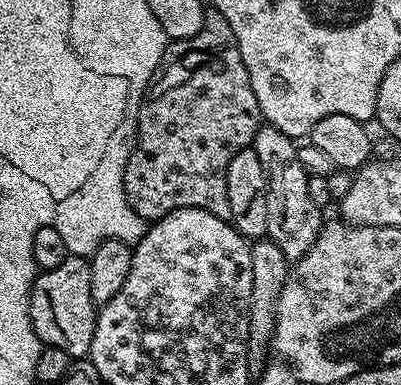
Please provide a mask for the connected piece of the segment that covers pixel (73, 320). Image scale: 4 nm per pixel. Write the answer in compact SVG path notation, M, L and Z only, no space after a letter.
M68 254L65 262L48 272L40 271L31 286L31 321L33 330L49 348L65 350L72 358L90 353L97 305L89 290L91 261L86 256Z

